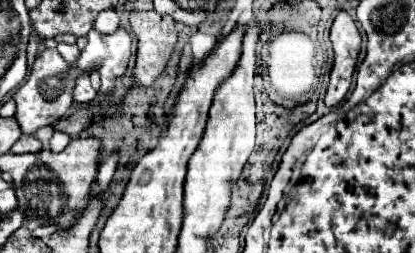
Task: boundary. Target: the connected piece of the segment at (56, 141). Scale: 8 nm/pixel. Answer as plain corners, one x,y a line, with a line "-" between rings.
55,131
55,135
51,137
51,151
63,151
69,141
71,141
71,137
67,133

